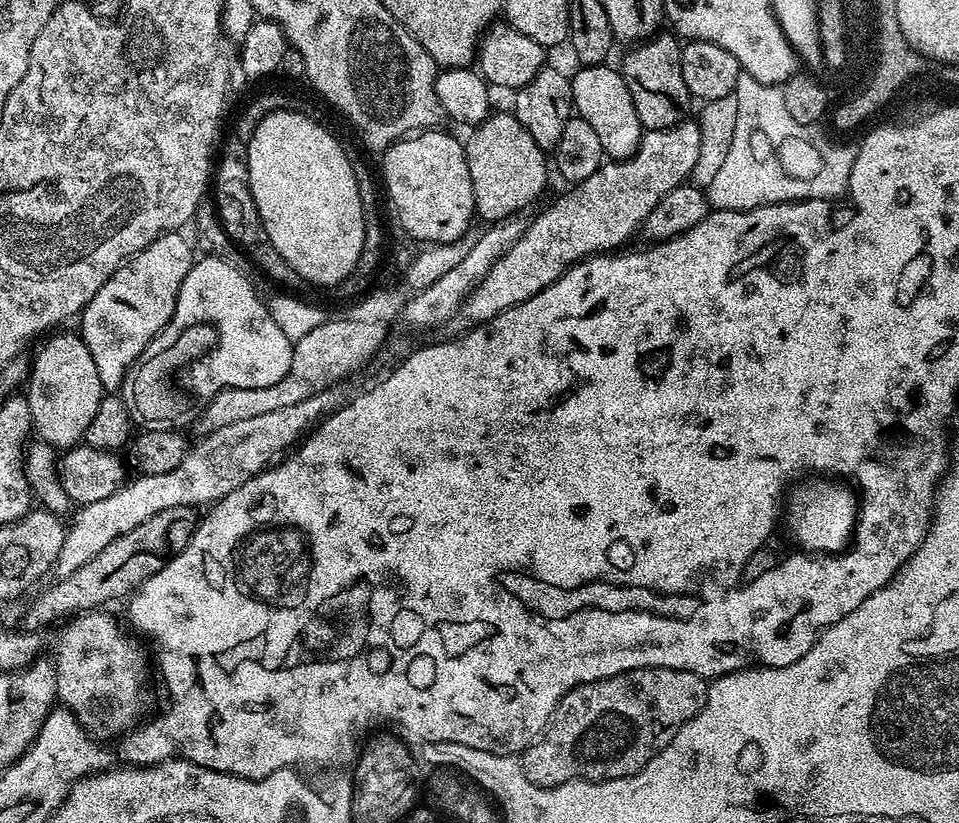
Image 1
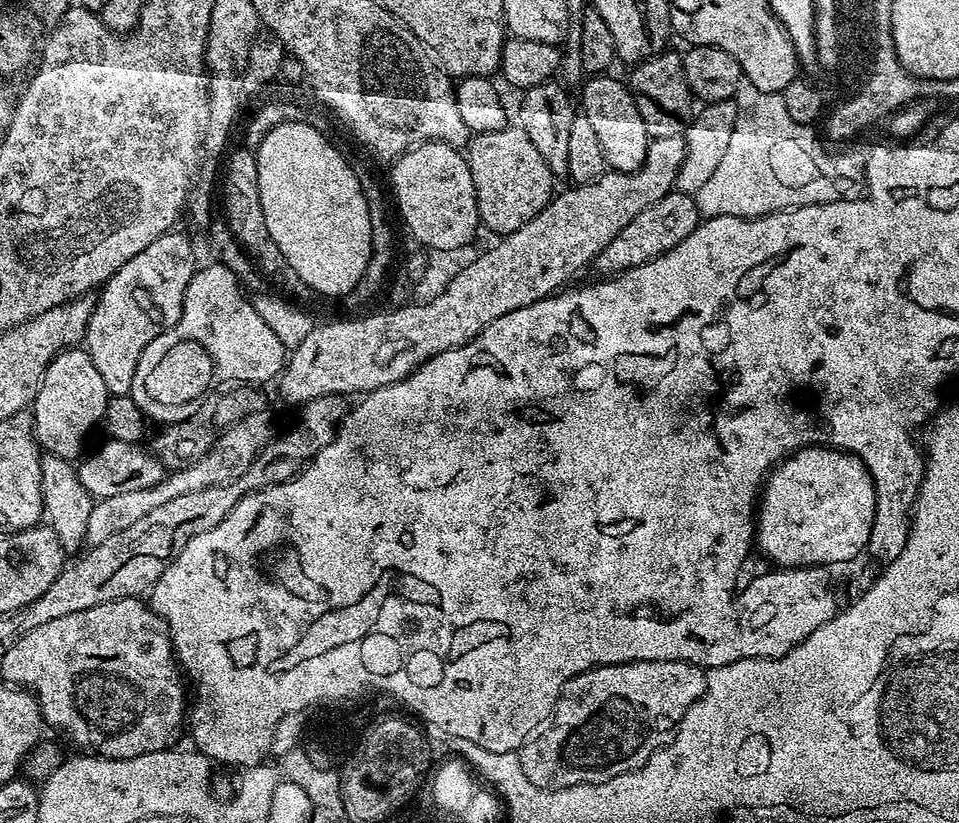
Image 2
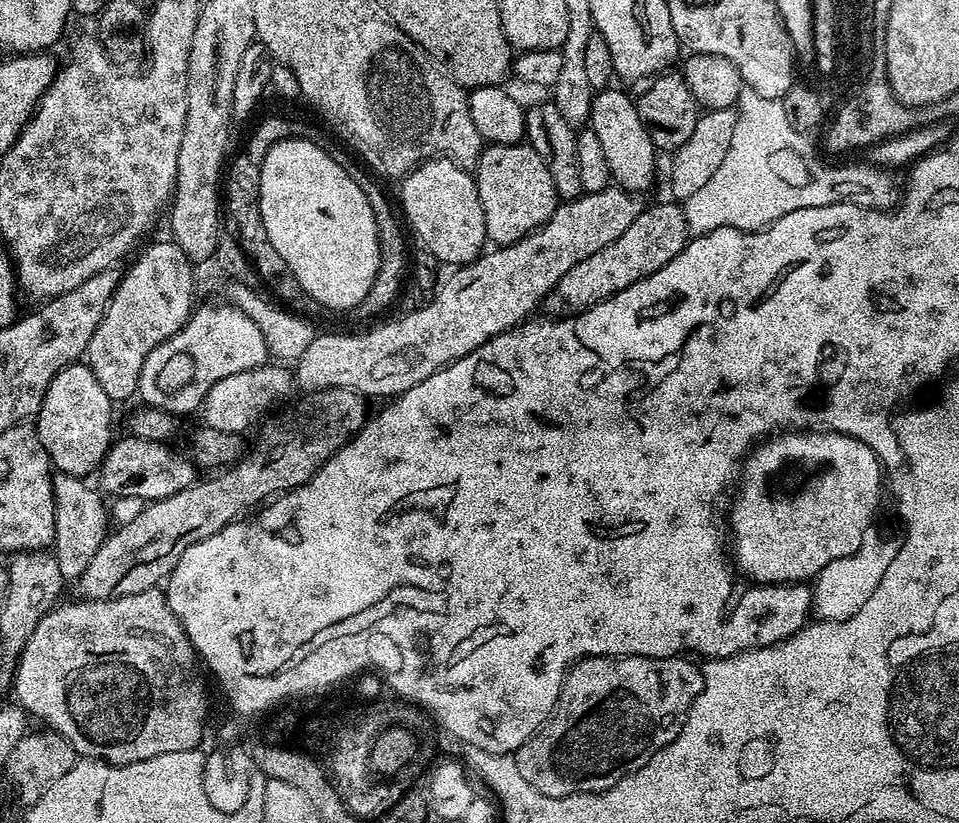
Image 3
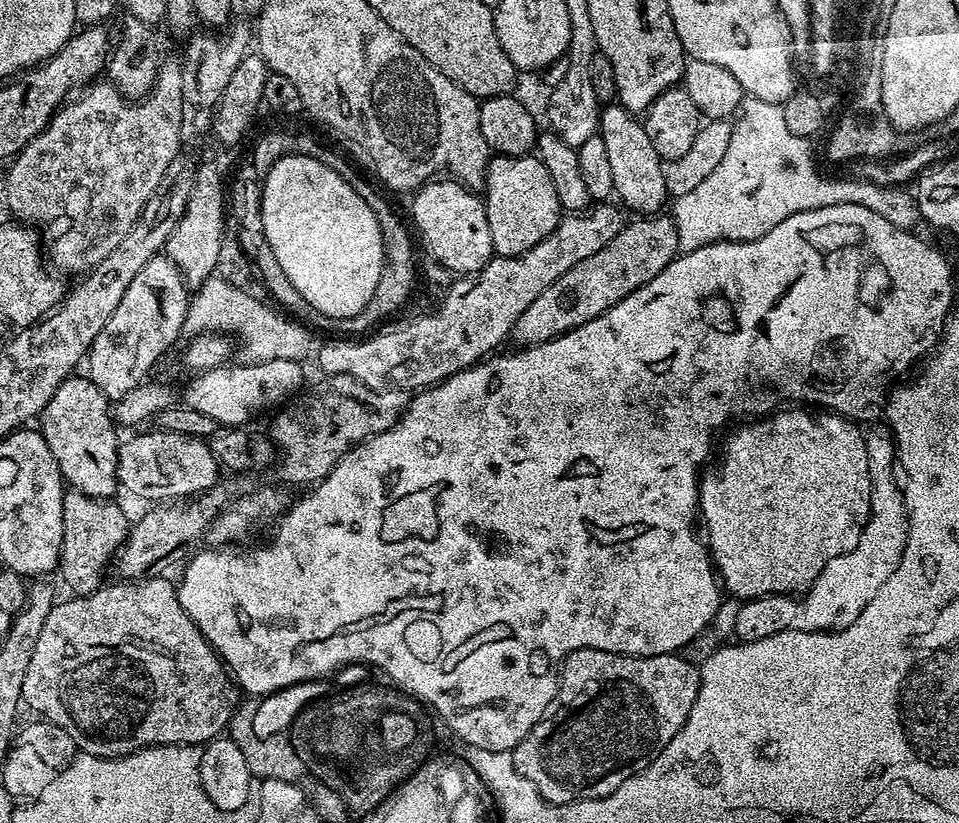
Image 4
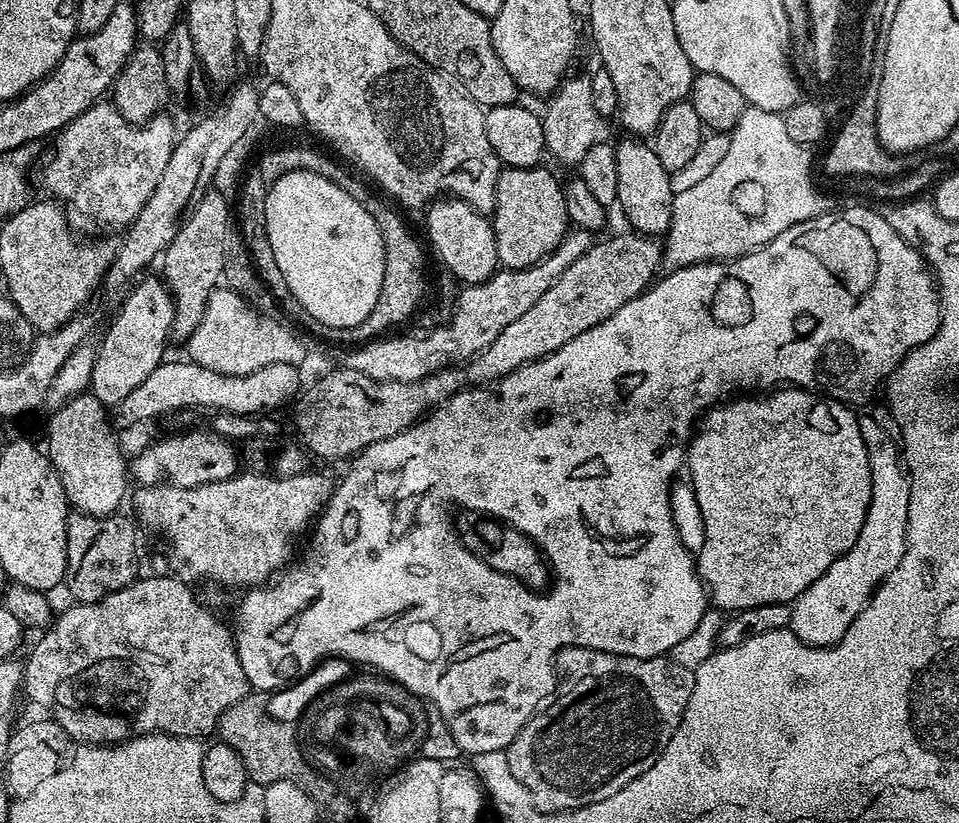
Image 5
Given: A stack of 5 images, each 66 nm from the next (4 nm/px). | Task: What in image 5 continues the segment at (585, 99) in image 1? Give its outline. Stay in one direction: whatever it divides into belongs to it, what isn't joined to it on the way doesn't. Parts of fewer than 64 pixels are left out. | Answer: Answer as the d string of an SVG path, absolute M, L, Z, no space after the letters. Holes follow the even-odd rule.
M624 138L621 144L615 145L616 161L618 162L618 208L624 211L624 216L629 220L635 231L657 238L663 237L668 231L672 221L672 197L674 195L671 186L671 175L658 162L658 154L651 143L640 138Z

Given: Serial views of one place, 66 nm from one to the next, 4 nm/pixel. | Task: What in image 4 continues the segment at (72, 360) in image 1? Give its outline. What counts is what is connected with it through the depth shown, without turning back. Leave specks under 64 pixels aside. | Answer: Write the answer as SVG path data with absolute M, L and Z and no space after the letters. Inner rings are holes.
M73 374L54 390L54 398L44 407L38 417L38 431L46 438L46 446L50 446L50 454L54 454L54 462L58 462L60 475L63 476L65 485L71 491L81 492L99 500L115 497L118 492L116 483L116 463L118 462L118 439L116 440L117 425L113 421L108 397L94 386L87 375Z

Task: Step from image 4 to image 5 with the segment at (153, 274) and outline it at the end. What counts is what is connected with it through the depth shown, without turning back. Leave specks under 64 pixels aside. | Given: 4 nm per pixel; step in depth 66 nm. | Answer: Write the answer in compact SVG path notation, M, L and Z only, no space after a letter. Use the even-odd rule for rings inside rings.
M163 279L144 280L129 294L124 305L120 308L120 313L113 318L112 325L105 330L104 337L98 340L90 392L91 395L98 398L100 404L115 406L122 402L126 394L133 393L149 377L150 372L154 371L165 359L164 347L170 344L175 313L172 294L168 291L168 286Z

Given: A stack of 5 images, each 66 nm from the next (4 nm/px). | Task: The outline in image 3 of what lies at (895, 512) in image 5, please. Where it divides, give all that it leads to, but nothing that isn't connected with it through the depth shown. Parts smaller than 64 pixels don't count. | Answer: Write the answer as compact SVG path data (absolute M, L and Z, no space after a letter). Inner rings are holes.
M869 530L862 538L862 546L854 550L846 558L834 558L830 566L823 568L811 585L812 612L816 620L826 622L846 622L853 614L862 610L862 605L870 599L870 594L878 590L878 582L882 582L882 574L886 574L890 562L900 549L900 540L892 536L879 536L876 530Z

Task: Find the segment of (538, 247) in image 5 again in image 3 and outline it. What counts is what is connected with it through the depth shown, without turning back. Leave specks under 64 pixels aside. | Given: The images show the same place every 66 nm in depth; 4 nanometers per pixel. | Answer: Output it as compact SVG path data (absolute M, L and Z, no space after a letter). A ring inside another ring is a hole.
M526 142L518 144L488 144L480 153L480 160L474 169L478 198L482 202L482 214L486 218L486 234L493 245L513 244L526 238L536 229L542 227L554 214L558 197L554 190L554 182L542 158L538 158L538 150L534 150Z

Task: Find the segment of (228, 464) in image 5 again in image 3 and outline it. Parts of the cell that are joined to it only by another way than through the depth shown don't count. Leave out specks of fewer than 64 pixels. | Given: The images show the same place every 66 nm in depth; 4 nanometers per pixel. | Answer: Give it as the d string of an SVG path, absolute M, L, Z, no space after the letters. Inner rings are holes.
M127 434L121 436L121 440L119 437L109 447L104 461L100 463L98 469L101 484L99 487L109 497L129 496L151 502L170 498L170 494L178 494L178 490L186 490L191 484L196 483L198 479L197 465L185 453L184 457L182 453L168 448L172 446L167 443L150 442L146 438Z

